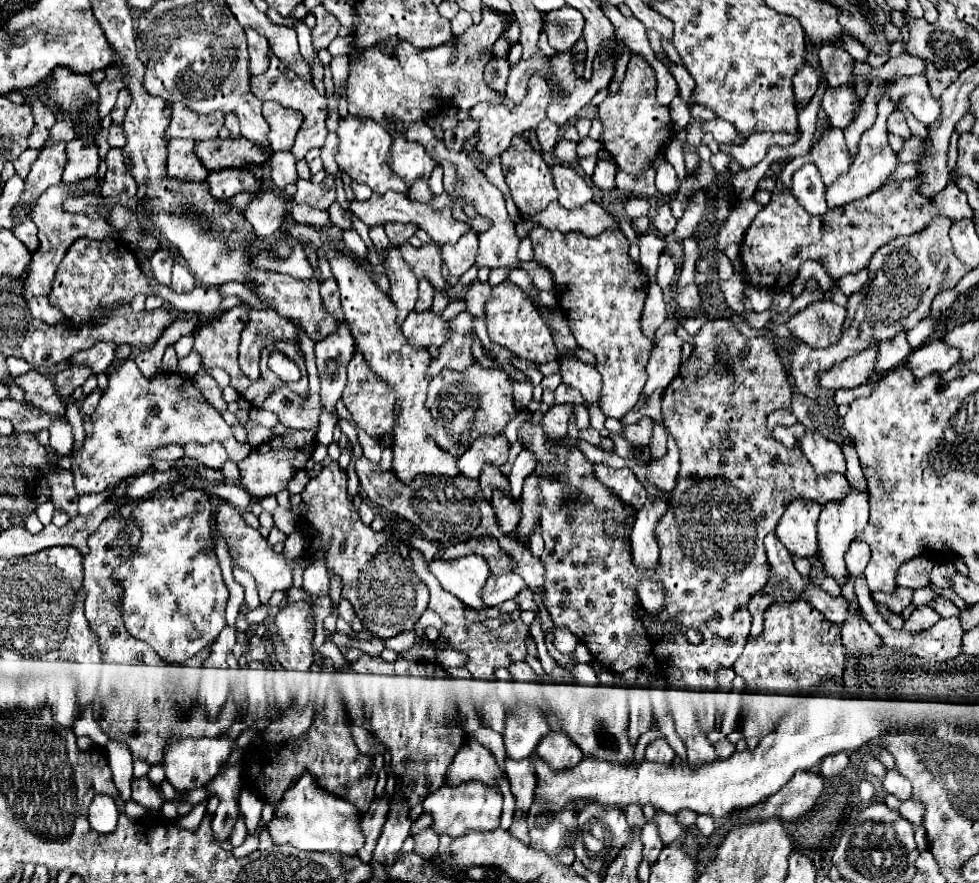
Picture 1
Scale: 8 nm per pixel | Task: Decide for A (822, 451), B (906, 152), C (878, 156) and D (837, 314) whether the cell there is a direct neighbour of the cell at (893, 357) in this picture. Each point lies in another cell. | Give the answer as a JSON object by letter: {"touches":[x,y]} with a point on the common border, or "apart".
{"A":"apart","B":"apart","C":"apart","D":"apart"}

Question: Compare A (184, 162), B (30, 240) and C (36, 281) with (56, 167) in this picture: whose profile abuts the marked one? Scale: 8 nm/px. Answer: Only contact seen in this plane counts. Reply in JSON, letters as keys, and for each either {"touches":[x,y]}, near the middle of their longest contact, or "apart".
{"A":"apart","B":{"touches":[23,221]},"C":{"touches":[47,189]}}

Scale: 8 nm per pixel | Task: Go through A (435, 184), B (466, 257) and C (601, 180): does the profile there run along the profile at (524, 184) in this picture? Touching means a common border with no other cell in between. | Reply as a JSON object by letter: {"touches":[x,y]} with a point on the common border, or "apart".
{"A":"apart","B":"apart","C":"apart"}

